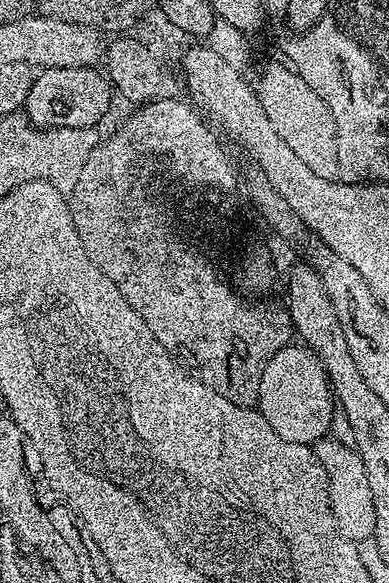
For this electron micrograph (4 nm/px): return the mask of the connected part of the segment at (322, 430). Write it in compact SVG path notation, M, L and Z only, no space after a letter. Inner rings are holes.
M299 342L286 344L265 366L257 405L260 414L285 438L285 442L315 445L331 431L333 406L337 403L321 362Z

